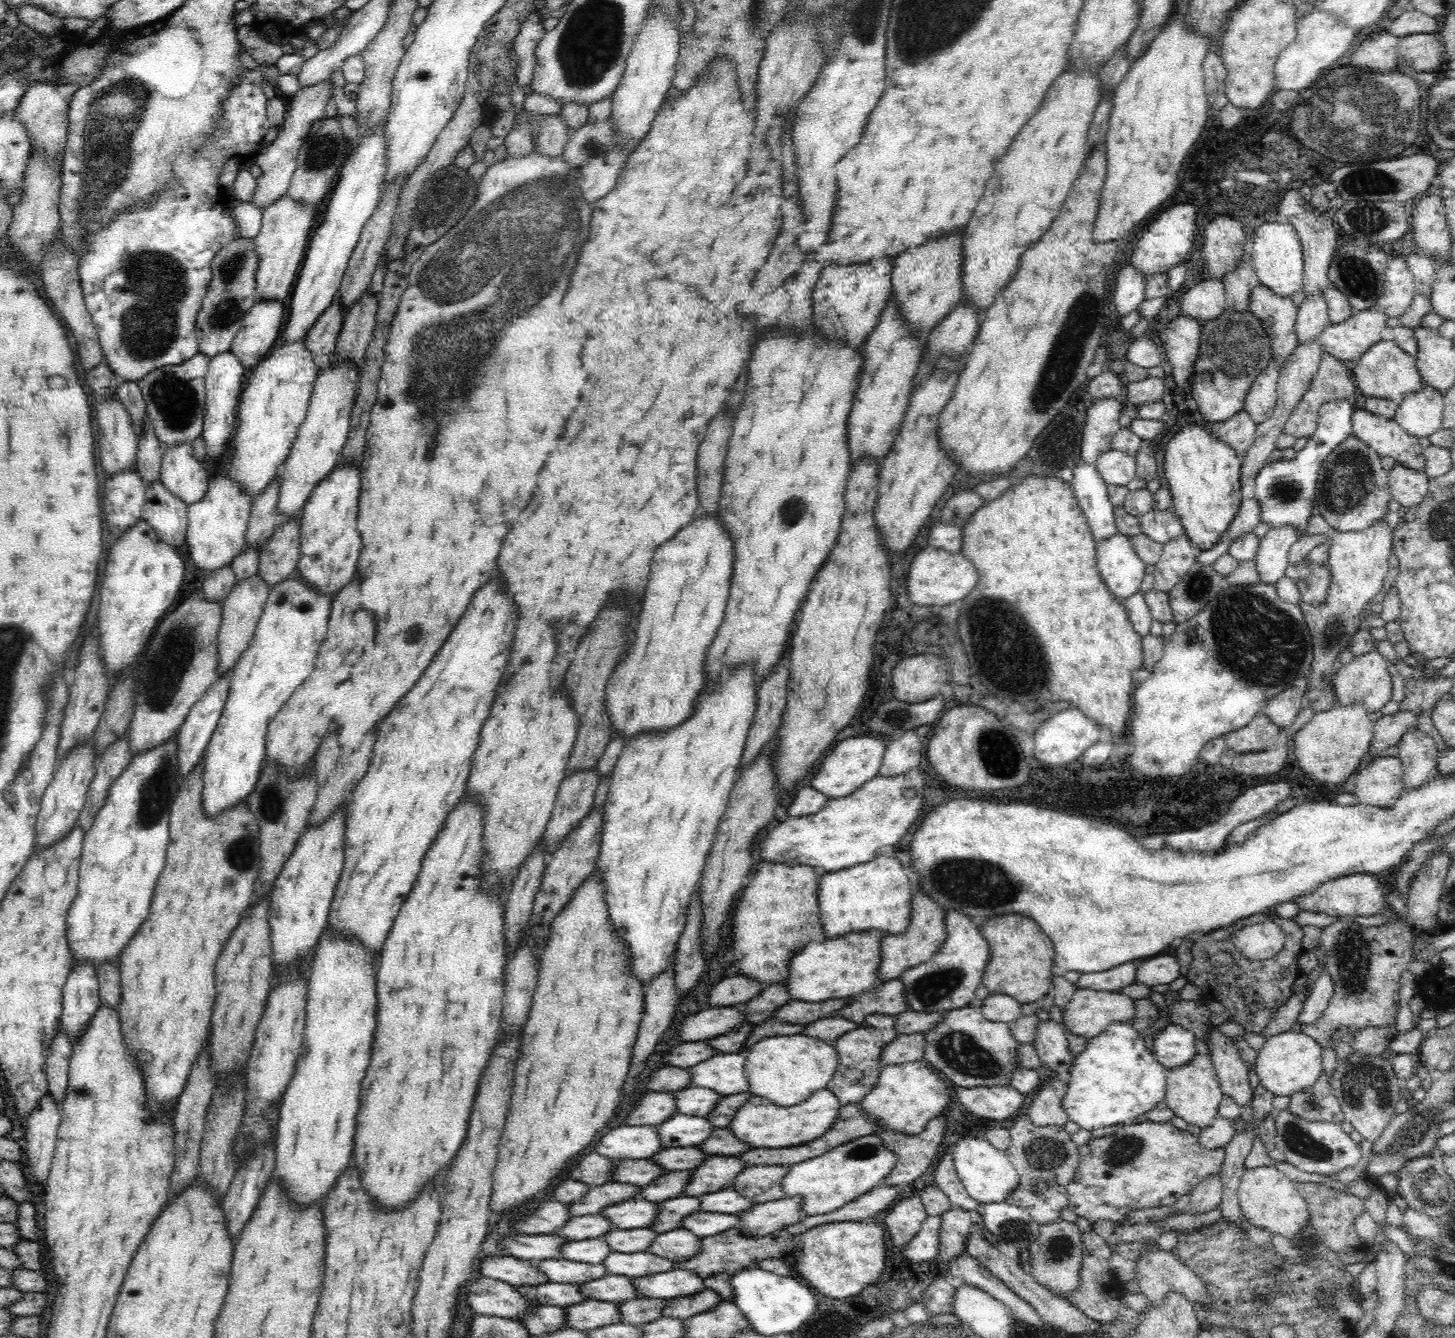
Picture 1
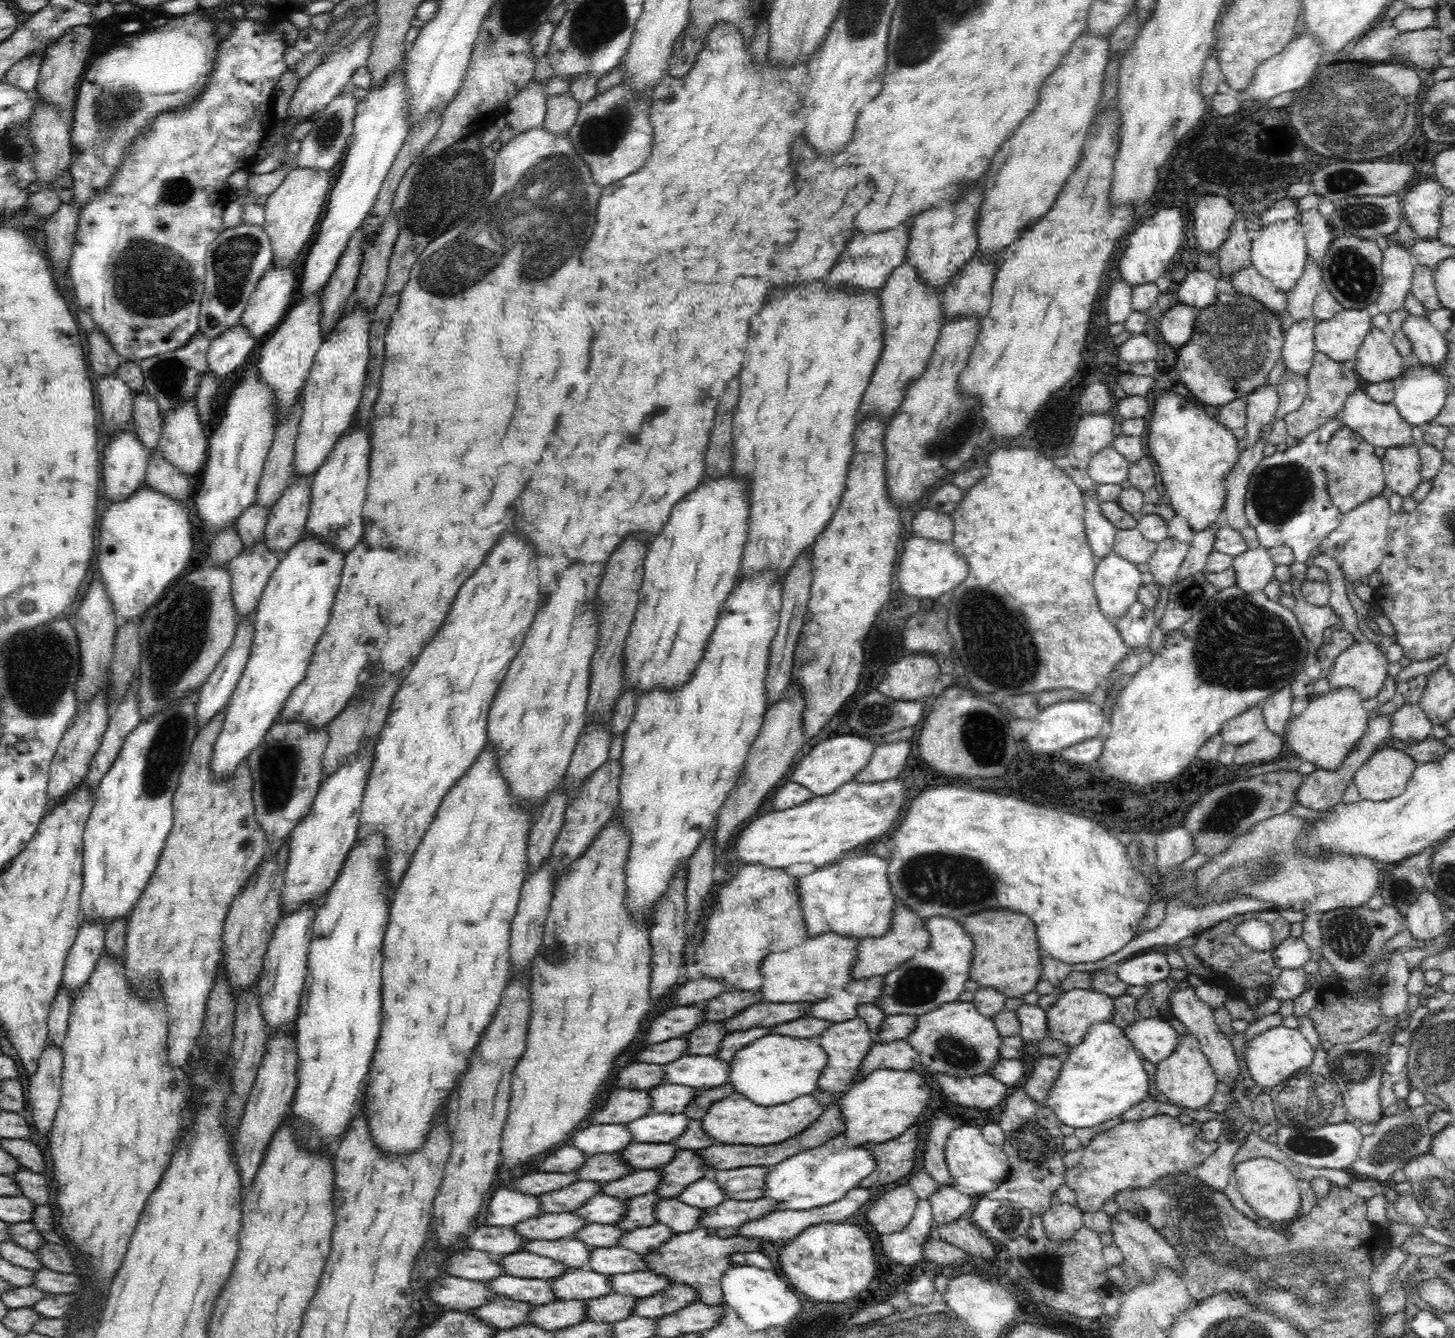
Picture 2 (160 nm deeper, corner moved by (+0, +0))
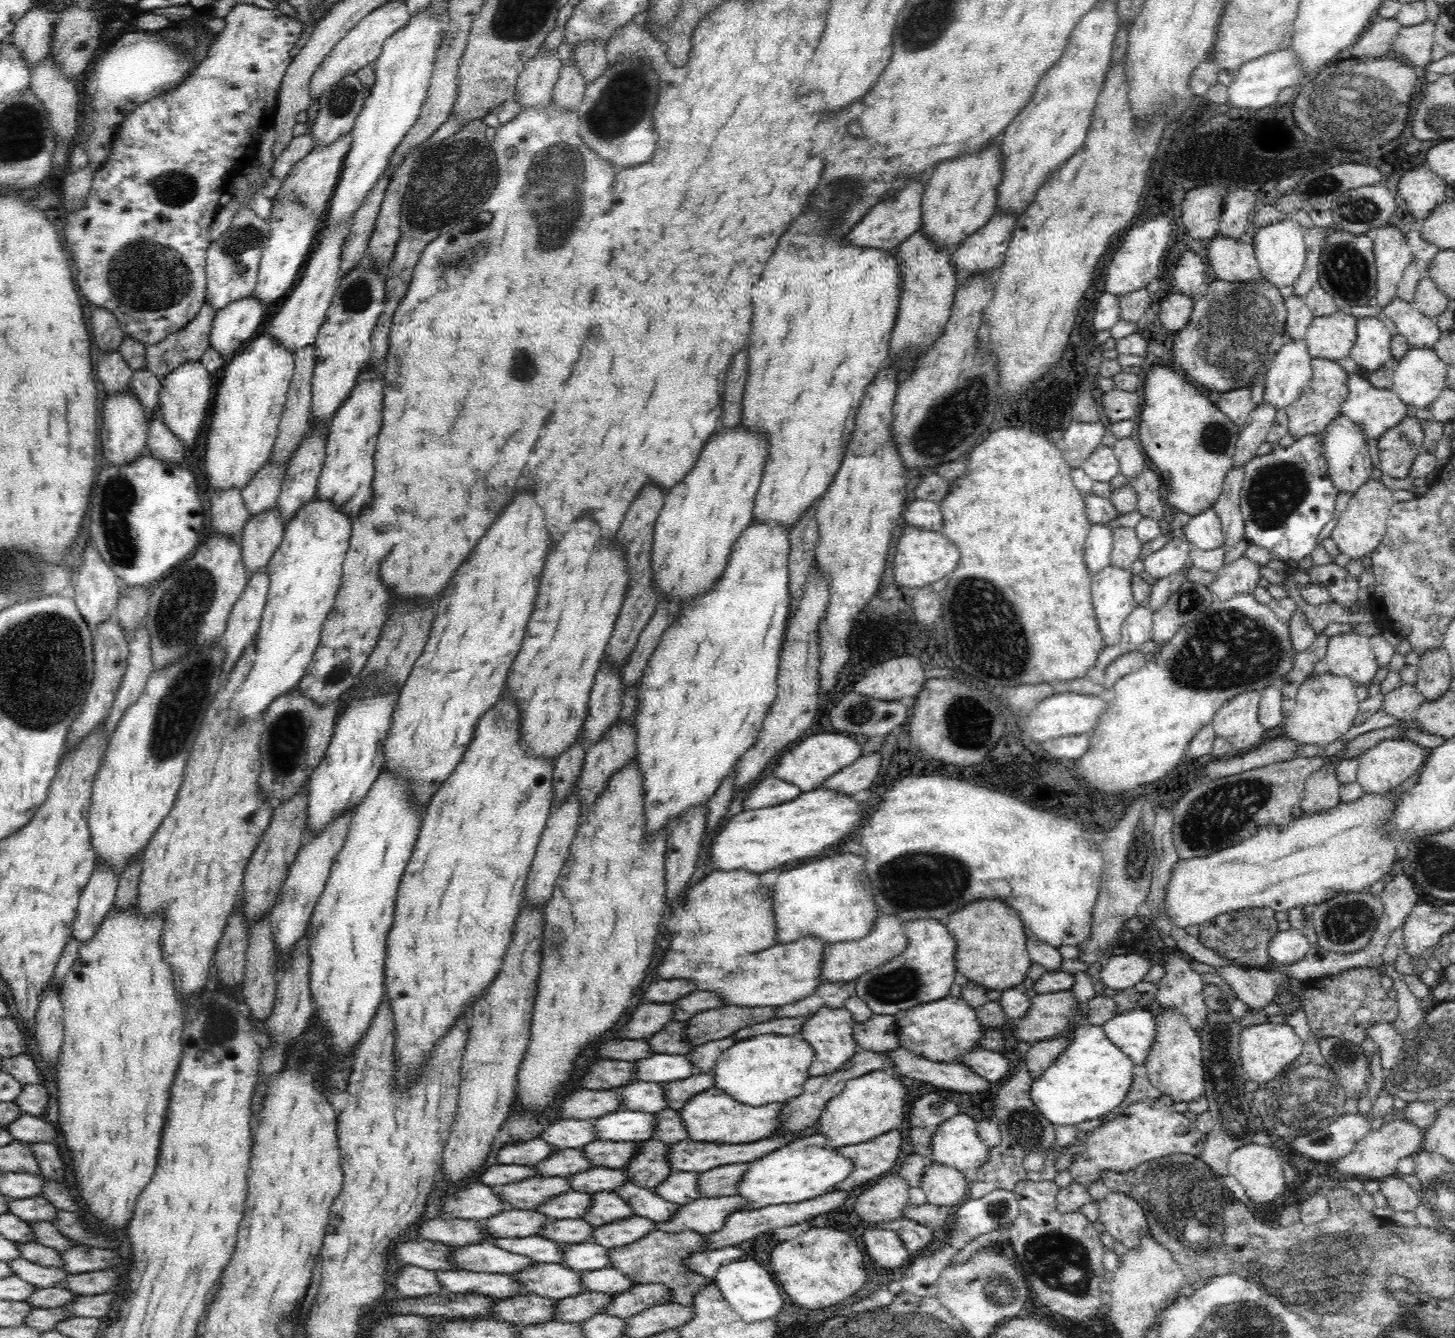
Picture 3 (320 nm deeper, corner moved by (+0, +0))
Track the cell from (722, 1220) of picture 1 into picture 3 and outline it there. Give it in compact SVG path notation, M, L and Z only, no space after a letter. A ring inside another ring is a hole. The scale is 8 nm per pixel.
M630 1181L615 1188L613 1193L625 1200L636 1215L654 1222L667 1221L679 1207L679 1204L668 1202L654 1191L636 1186Z

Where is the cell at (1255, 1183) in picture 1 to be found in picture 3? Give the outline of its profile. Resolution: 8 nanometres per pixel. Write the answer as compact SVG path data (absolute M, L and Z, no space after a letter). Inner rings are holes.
M1256 1143L1241 1146L1228 1157L1229 1174L1238 1180L1247 1196L1258 1206L1266 1202L1272 1202L1272 1200L1280 1201L1285 1198L1287 1194L1284 1193L1286 1192L1286 1178L1282 1171L1282 1165L1282 1157L1278 1156L1276 1149Z

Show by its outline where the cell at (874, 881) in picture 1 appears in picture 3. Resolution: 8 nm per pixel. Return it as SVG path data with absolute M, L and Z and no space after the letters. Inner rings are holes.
M836 851L828 856L808 861L798 866L782 869L777 882L772 886L773 918L777 932L776 942L786 944L806 936L821 938L824 942L839 943L864 938L870 931L880 909L874 903L872 883L866 875L866 861L845 851Z

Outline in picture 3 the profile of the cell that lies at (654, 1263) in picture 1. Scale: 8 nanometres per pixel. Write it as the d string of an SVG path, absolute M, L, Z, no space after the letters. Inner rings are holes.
M585 1242L580 1244L565 1243L561 1248L565 1267L578 1272L593 1271L609 1266L609 1249L598 1243Z

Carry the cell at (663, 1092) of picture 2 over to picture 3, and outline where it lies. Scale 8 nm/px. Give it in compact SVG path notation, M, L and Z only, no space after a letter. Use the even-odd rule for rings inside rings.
M634 1081L615 1091L620 1095L624 1109L654 1114L668 1108L661 1083Z

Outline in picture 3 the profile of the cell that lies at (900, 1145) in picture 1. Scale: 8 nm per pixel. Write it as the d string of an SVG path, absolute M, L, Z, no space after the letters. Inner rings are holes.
M901 1129L888 1131L868 1142L841 1146L834 1150L853 1162L852 1172L833 1186L834 1191L852 1191L860 1184L874 1183L882 1175L893 1172L892 1166L900 1154Z

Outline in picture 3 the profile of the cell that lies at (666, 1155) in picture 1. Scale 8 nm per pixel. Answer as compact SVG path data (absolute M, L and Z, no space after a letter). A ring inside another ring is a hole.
M596 1139L586 1143L581 1152L594 1167L624 1168L637 1151L637 1142Z

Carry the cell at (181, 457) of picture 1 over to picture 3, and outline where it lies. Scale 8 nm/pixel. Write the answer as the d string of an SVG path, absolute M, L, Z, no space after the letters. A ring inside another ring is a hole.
M201 362L182 364L174 372L168 372L168 376L164 378L158 407L162 411L165 426L182 441L186 451L194 448L194 442L200 434L202 422L206 418L206 408L210 404L210 394L212 394L212 378Z

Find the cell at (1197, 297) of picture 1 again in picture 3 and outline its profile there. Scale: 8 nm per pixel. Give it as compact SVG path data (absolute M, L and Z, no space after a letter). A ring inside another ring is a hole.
M1186 250L1182 254L1182 258L1176 262L1172 290L1196 299L1206 289L1206 279L1206 264L1204 260L1196 252Z

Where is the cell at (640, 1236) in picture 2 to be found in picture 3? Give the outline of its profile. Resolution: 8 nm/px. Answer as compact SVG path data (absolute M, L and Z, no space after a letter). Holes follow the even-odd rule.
M634 1215L630 1218L622 1218L622 1220L610 1224L594 1227L591 1240L600 1244L600 1246L611 1249L639 1241L645 1234L655 1230L653 1220Z

